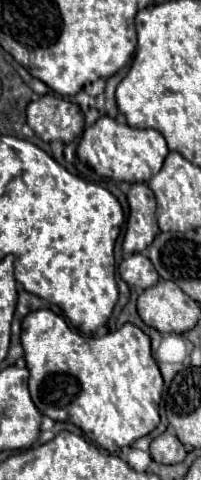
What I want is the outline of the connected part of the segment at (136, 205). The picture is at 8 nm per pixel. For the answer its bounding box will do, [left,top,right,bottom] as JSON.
[122,183,160,253]

